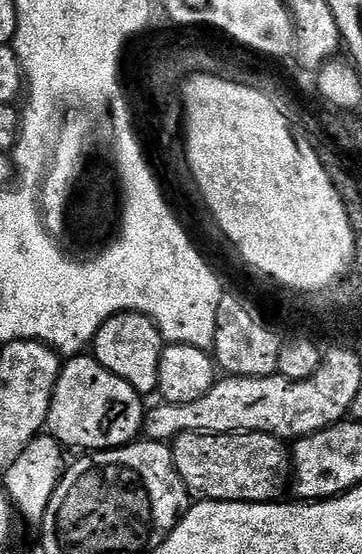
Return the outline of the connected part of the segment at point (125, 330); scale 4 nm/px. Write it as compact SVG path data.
M115 313L100 324L96 336L92 338L90 353L99 365L106 367L106 371L118 375L118 379L126 379L134 391L149 395L157 392L158 363L165 344L158 327L149 317L141 313Z

